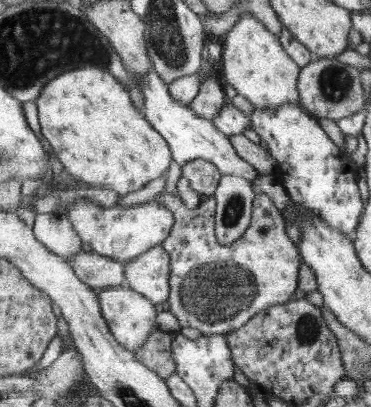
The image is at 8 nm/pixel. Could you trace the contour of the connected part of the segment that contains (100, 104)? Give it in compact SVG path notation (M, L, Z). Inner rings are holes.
M87 67L60 75L46 85L36 103L41 133L64 165L65 171L84 185L108 189L123 196L144 189L151 182L164 177L172 165L172 151L167 139L134 105L124 84L107 70Z

